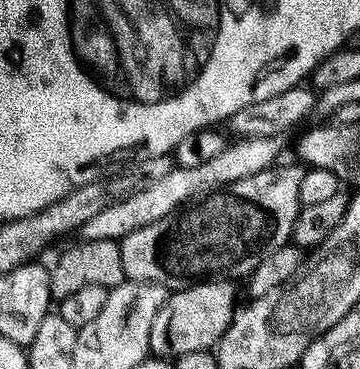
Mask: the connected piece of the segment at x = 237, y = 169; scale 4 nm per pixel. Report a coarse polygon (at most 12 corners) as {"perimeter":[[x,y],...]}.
{"perimeter":[[282,137],[233,140],[200,167],[177,166],[84,223],[121,242],[199,195],[271,168]]}

